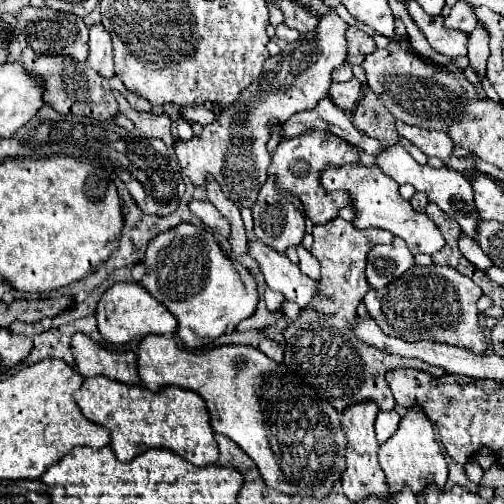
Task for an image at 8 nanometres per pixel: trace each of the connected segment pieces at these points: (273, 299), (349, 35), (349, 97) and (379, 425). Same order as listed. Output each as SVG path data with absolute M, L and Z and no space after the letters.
M265 289L265 293L263 293L263 297L265 297L265 303L267 303L267 307L269 307L271 311L279 311L279 307L281 307L283 301L285 301L283 295L271 293L271 291L267 291L267 289Z
M349 27L345 37L347 41L345 63L349 63L349 65L361 65L365 55L373 53L376 49L373 38L357 28Z
M353 77L351 81L345 83L333 83L331 85L331 101L343 109L343 111L351 111L353 105L359 101L359 93L361 93L361 83Z
M379 411L377 421L375 421L375 431L377 431L377 441L385 443L389 437L395 435L399 427L399 413L397 411Z

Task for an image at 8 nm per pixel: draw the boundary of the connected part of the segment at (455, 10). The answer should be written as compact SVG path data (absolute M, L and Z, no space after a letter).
M457 1L451 7L451 13L447 17L443 17L443 25L447 29L455 29L455 31L463 31L463 33L471 35L471 31L475 29L475 23L477 23L477 17L475 17L475 13L471 9L473 7L469 3Z

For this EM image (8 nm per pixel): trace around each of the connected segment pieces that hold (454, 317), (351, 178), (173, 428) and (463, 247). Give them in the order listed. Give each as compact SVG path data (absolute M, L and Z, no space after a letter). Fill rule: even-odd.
M413 265L399 279L383 289L371 289L363 303L375 323L385 335L403 337L407 341L431 339L471 349L475 353L485 351L485 335L479 325L477 299L483 295L481 287L469 277L451 267L417 267ZM401 325L401 327L399 327Z
M363 163L327 167L327 171L323 171L321 177L323 177L323 183L321 183L323 189L349 193L351 207L355 209L355 219L351 221L353 227L387 229L393 235L401 237L413 255L417 255L417 253L433 255L443 247L443 237L441 237L439 229L435 227L435 223L425 213L415 213L411 203L399 195L399 185L395 181L391 181L387 175L383 175L383 171L379 171L379 167L367 167Z
M89 377L83 379L83 385L75 391L73 399L91 423L109 429L109 445L113 447L115 457L123 463L153 447L169 449L195 467L217 463L219 451L213 429L209 425L209 411L205 401L193 391L165 387L159 393L151 393L143 385L127 385L109 377Z
M463 235L461 239L459 239L459 251L463 253L463 257L467 259L467 261L471 261L477 269L481 269L481 271L487 271L493 263L491 263L491 259L481 251L481 247L473 241L473 239L467 239L467 235Z

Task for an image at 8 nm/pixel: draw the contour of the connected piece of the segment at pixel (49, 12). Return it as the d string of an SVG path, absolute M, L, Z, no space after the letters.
M23 7L15 15L15 27L19 33L25 37L27 45L37 53L37 55L69 55L75 61L85 61L87 59L87 39L89 39L89 29L83 23L81 17L75 17L71 13L55 11L49 7Z

